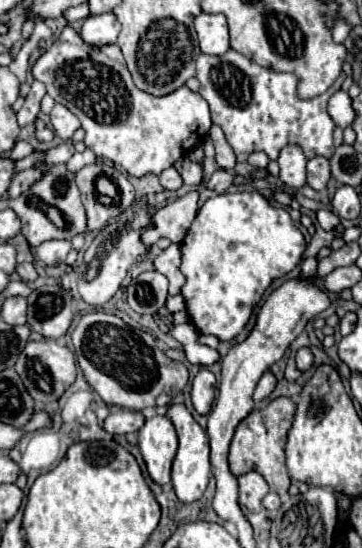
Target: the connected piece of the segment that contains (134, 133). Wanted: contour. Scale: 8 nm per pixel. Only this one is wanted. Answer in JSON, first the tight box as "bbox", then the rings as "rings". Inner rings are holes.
{"bbox":[33,26,211,176],"rings":[[[65,26],[61,36],[51,44],[51,48],[33,64],[33,76],[47,86],[47,94],[55,102],[67,106],[79,118],[85,130],[87,148],[91,148],[97,158],[111,160],[113,164],[127,170],[131,176],[143,176],[147,172],[161,174],[165,168],[171,168],[179,158],[185,156],[185,146],[189,142],[197,144],[211,128],[209,104],[199,94],[191,92],[187,86],[163,98],[139,90],[133,84],[123,54],[115,44],[93,48],[85,44],[71,26]]]}

